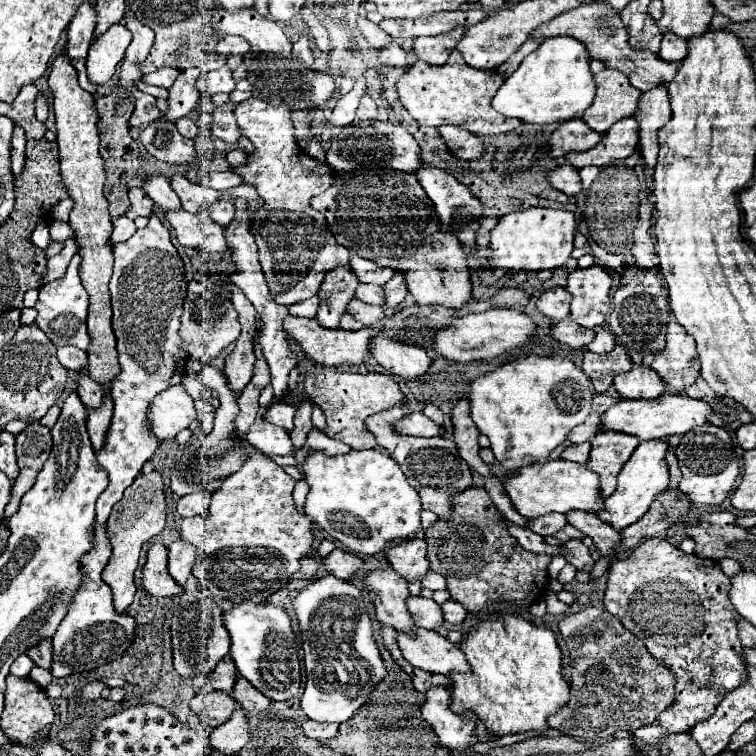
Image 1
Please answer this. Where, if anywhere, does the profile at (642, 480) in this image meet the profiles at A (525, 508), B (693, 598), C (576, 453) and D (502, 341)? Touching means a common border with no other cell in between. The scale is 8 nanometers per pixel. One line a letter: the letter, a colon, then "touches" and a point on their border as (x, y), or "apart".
A: touches (600, 506)
B: touches (606, 523)
C: apart
D: apart

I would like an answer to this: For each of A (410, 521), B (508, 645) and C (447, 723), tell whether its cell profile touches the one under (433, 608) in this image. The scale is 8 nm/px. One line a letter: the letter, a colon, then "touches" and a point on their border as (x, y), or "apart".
A: apart
B: apart
C: apart

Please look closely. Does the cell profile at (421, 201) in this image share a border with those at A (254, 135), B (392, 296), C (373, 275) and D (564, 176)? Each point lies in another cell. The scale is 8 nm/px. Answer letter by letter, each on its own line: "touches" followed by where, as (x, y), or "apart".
A: touches (325, 219)
B: touches (404, 282)
C: touches (374, 262)
D: apart

